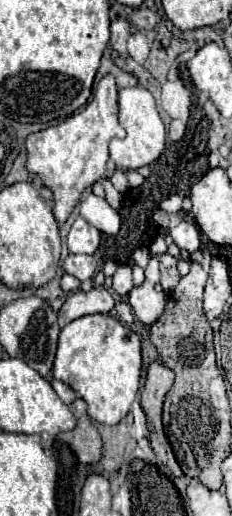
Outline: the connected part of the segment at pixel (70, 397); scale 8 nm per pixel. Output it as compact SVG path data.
M48 379L50 383L52 383L52 387L54 387L54 391L56 391L56 395L66 403L66 405L70 405L74 399L76 399L76 393L68 387L68 385L64 385L64 383L60 383L60 381L56 381L56 379Z

